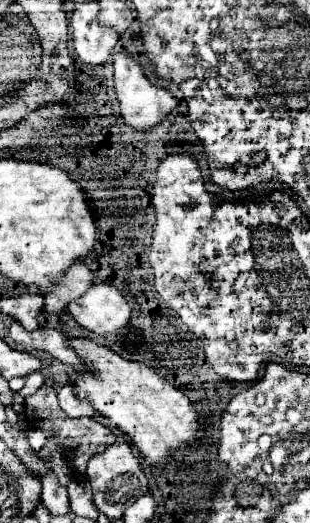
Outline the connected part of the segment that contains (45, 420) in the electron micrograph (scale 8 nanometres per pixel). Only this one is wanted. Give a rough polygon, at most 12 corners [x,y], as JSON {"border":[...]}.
{"border":[[46,383],[26,397],[26,419],[56,435],[62,447],[76,439],[72,459],[82,477],[92,455],[116,439],[94,419],[70,419]]}

